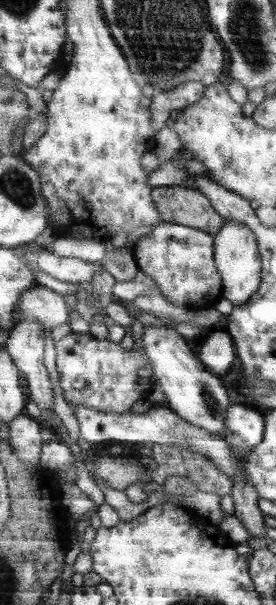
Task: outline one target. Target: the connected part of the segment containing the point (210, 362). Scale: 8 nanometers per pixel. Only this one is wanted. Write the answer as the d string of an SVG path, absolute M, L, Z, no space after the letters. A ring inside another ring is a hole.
M210 330L196 349L206 368L215 375L227 373L238 357L232 335L223 330Z

